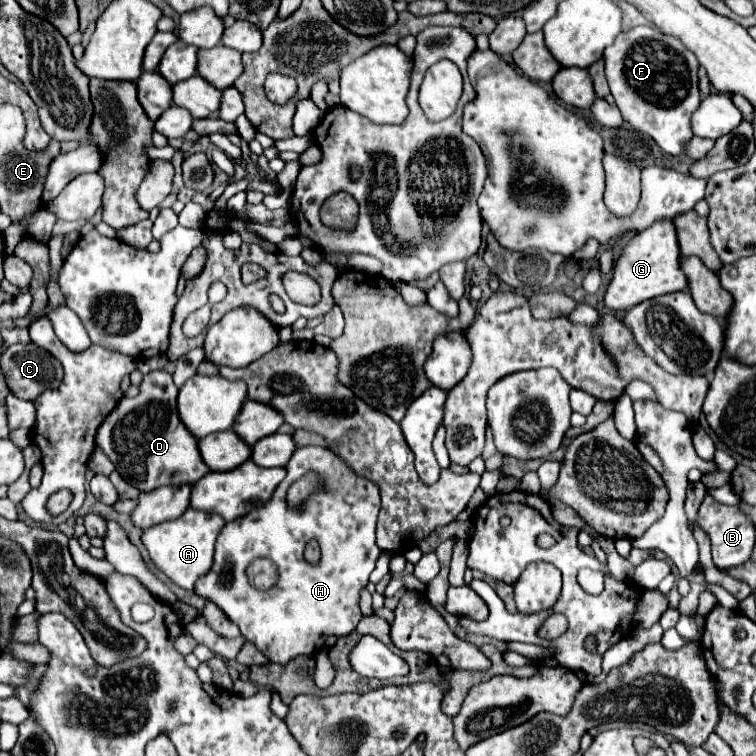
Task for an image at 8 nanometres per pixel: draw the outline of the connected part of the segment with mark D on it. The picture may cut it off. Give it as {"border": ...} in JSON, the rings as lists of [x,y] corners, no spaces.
{"border":[[[165,370],[149,372],[139,386],[139,394],[135,398],[123,398],[97,430],[97,446],[115,464],[121,478],[141,492],[161,486],[195,484],[209,472],[197,452],[197,440],[177,416],[175,400],[177,386],[171,374]]]}

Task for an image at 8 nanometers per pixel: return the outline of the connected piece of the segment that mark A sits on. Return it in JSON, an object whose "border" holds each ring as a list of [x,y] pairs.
{"border":[[[189,508],[183,516],[177,520],[161,522],[157,526],[151,526],[143,532],[141,542],[147,548],[151,562],[159,572],[163,572],[173,584],[177,584],[183,590],[193,590],[193,584],[199,576],[203,576],[209,566],[213,564],[213,546],[219,530],[223,528],[221,516],[213,516],[201,510]]]}

